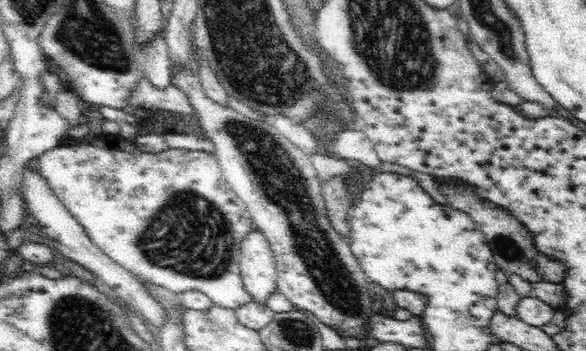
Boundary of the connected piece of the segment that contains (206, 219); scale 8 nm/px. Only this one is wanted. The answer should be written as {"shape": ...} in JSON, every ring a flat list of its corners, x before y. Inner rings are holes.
{"shape":[[92,133,89,137,83,137,77,141,64,140,61,145,45,151,41,158,37,159,37,172,46,180,54,195,75,216,76,221,84,228,93,243,103,250,105,255,108,255,139,279,160,285,178,295,181,295,183,291,200,291,205,293,205,296,210,299,214,306,232,310,254,302,254,299,249,298,248,293,243,289,243,282,240,281,239,275,239,243,252,229,249,226,242,201,236,198,236,194,226,185,214,154,169,147,165,151,141,151,123,137]]}

